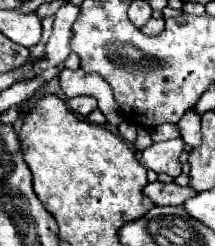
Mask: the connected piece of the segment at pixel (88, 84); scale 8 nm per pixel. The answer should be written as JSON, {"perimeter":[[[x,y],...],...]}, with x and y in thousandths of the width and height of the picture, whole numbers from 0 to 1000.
{"perimeter":[[[298,276],[279,293],[279,358],[298,366],[298,382],[316,398],[391,390],[391,382],[437,390],[456,407],[456,439],[493,472],[502,504],[549,512],[558,496],[577,496],[558,431],[540,423],[540,407],[521,390],[521,358],[512,358],[512,341],[493,341],[493,325],[474,309],[409,301],[381,276],[363,276],[363,285]]]}

